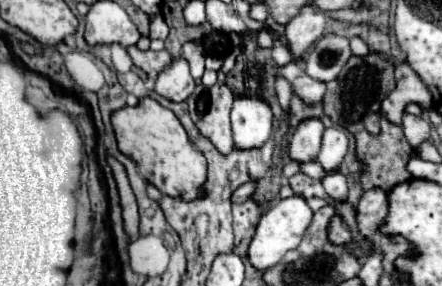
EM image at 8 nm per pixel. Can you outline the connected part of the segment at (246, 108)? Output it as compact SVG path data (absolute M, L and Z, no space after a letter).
M240 93L232 105L232 133L238 149L260 147L272 133L272 109L270 103L256 93Z

